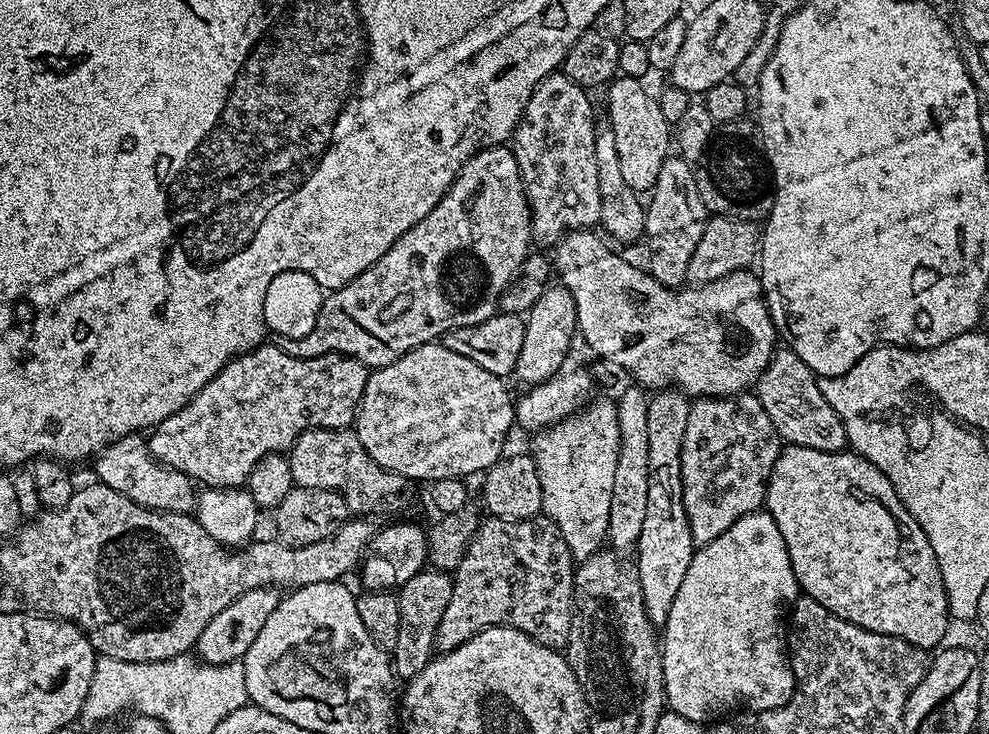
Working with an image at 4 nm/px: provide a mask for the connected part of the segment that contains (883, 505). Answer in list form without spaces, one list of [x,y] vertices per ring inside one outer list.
[[[797,444],[781,447],[780,457],[774,462],[774,470],[768,479],[766,511],[774,518],[774,522],[778,522],[778,530],[782,530],[782,542],[786,542],[786,550],[790,554],[790,566],[794,566],[794,574],[800,583],[803,595],[814,598],[822,606],[826,606],[826,610],[830,610],[846,622],[857,624],[878,634],[897,636],[925,650],[935,649],[937,647],[935,644],[947,634],[948,624],[950,625],[948,599],[946,590],[942,586],[942,570],[938,570],[938,558],[934,558],[934,549],[930,547],[922,526],[918,526],[910,510],[906,510],[906,506],[898,498],[894,486],[890,486],[886,474],[882,474],[882,470],[875,468],[865,456],[858,456],[851,450],[827,452]]]

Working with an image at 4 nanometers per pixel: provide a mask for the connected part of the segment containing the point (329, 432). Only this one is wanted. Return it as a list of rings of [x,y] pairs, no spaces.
[[[351,427],[307,428],[292,443],[286,455],[295,487],[339,492],[349,513],[357,517],[371,517],[371,512],[400,512],[412,500],[413,481],[378,466],[378,462],[366,454]]]

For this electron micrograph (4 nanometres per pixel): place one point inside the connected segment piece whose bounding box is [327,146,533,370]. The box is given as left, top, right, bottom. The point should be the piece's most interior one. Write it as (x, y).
(449, 270)

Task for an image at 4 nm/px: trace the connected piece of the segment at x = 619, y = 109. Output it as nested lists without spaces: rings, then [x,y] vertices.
[[[617,75],[607,85],[607,123],[614,130],[614,146],[618,146],[618,163],[626,186],[641,194],[651,193],[662,171],[662,162],[670,154],[670,125],[662,118],[658,102],[653,93],[648,93],[639,79]]]

